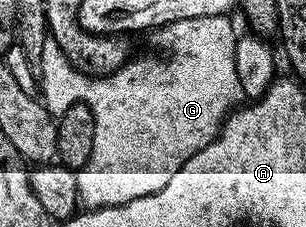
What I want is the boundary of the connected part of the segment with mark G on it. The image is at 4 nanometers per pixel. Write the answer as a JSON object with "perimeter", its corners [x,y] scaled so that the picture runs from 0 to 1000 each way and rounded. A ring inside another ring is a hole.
{"perimeter":[[[683,70],[680,79],[601,79],[601,97],[562,97],[549,115],[513,128],[510,141],[520,185],[556,207],[556,247],[536,251],[533,264],[516,247],[464,247],[454,264],[425,256],[399,295],[353,322],[350,335],[284,335],[258,300],[242,300],[235,273],[222,273],[209,220],[196,220],[190,189],[173,167],[154,167],[144,185],[141,273],[131,291],[131,317],[137,313],[150,330],[141,344],[134,317],[131,436],[137,454],[147,458],[163,507],[180,520],[203,511],[209,485],[222,485],[216,458],[281,458],[301,485],[301,520],[314,537],[314,608],[301,626],[301,696],[288,696],[275,736],[252,744],[248,758],[258,872],[284,921],[363,916],[366,907],[415,899],[444,872],[507,863],[513,846],[536,837],[536,819],[549,819],[549,802],[562,802],[562,767],[575,767],[575,749],[588,749],[588,731],[601,731],[601,714],[614,714],[614,696],[627,696],[627,678],[667,661],[667,643],[680,643],[709,608],[712,586],[725,573],[725,542],[739,533],[739,515],[755,493],[768,489],[771,463],[794,436],[791,383],[771,344],[771,185],[781,145],[765,141],[758,93],[761,84],[752,70]]]}

